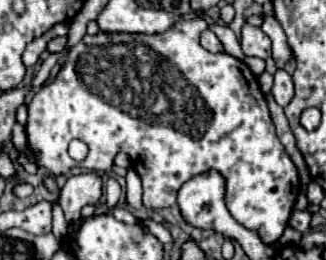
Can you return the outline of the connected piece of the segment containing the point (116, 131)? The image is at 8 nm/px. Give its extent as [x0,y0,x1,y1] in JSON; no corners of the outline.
[26,18,300,244]

